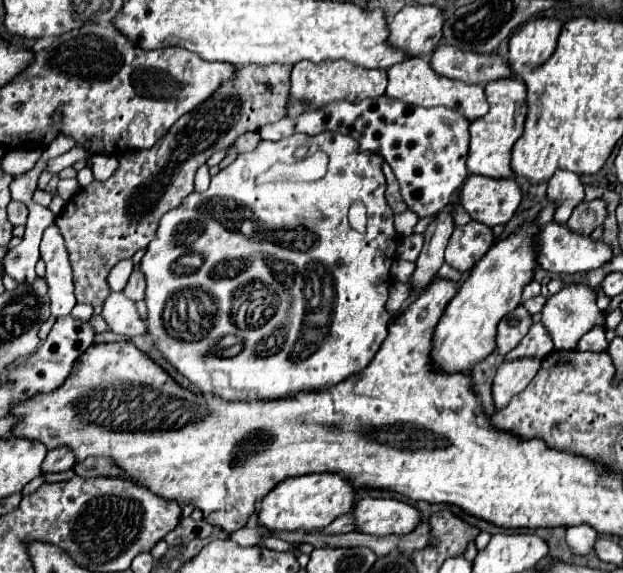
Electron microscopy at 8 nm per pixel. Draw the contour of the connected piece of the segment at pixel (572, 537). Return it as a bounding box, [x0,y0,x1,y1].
[565,525,597,557]

